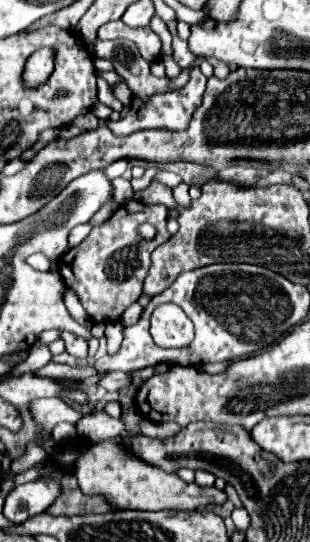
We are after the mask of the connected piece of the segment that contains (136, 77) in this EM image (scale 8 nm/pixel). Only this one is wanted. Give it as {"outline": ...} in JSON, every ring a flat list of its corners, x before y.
{"outline":[[94,40,92,50,100,58,108,58,114,64,114,70,128,82,128,88,136,98,148,102,152,94,162,94,182,86,182,78,156,78,150,74,150,64,140,56,136,44,130,40]]}

